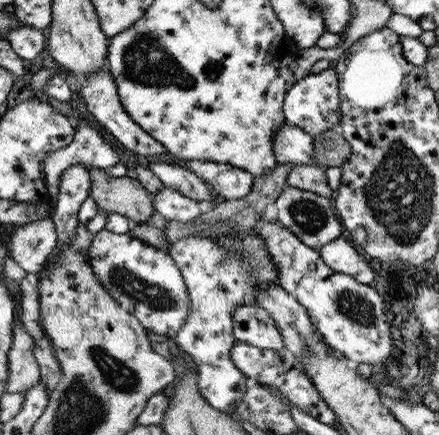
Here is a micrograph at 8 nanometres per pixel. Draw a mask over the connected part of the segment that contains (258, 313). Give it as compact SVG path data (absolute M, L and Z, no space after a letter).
M242 304L232 312L234 337L240 343L258 348L282 350L285 344L270 313L260 305Z

